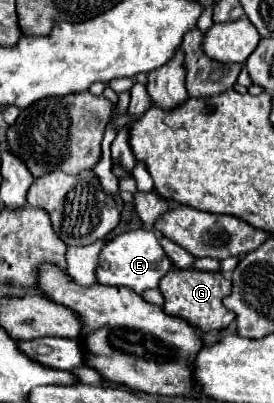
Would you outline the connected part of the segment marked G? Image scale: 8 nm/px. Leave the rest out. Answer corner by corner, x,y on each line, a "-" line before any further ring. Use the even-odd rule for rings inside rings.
172,268
160,280
160,292
164,296
164,312
170,316
178,316
184,322
200,328
202,332
222,330
234,320
234,312
230,312
222,300
230,294
232,282
226,280
220,272
200,272
200,270
178,270

